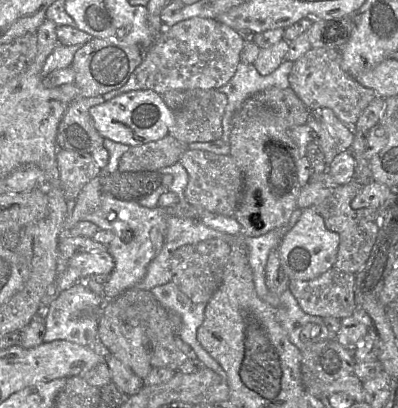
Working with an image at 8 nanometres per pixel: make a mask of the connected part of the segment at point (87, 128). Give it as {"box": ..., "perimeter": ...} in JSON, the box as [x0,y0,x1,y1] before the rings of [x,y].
{"box":[57,96,104,155],"perimeter":[[[102,96],[78,97],[71,101],[58,126],[57,148],[92,155],[103,146],[104,138],[97,131],[89,109],[104,102]]]}

